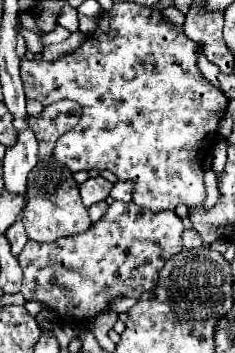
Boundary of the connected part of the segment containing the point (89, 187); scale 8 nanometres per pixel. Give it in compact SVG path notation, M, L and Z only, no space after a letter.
M97 176L97 178L89 178L89 180L85 180L79 188L81 188L83 204L85 204L85 206L91 206L91 204L95 204L95 202L105 200L105 198L109 196L113 184L111 184L109 180L105 180L105 178Z

